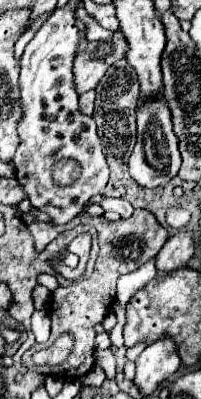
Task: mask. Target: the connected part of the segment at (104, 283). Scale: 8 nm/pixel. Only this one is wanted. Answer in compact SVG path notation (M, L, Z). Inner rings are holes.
M135 210L135 214L129 220L119 220L119 222L109 222L103 216L89 216L89 214L79 214L77 218L73 218L69 224L65 224L65 228L73 228L77 224L91 224L95 226L97 234L99 234L99 256L95 260L95 270L89 278L79 280L75 284L69 284L65 288L57 288L51 296L51 306L49 316L53 320L51 326L51 336L44 345L45 348L53 344L61 334L71 334L73 336L73 350L69 354L69 358L59 364L59 366L37 366L31 356L43 348L43 344L35 344L33 348L29 348L23 354L23 362L27 368L37 370L37 372L45 372L45 374L59 374L65 378L81 378L83 374L75 374L75 372L89 372L95 364L93 358L93 340L97 336L95 326L103 322L103 318L107 316L107 312L111 310L111 304L115 302L115 284L119 280L119 276L129 274L133 270L137 270L141 264L145 264L149 258L153 258L165 244L165 240L169 238L167 230L157 222L155 214L151 214L149 210Z

